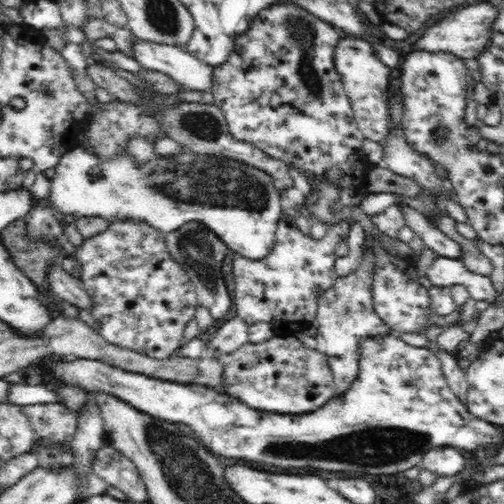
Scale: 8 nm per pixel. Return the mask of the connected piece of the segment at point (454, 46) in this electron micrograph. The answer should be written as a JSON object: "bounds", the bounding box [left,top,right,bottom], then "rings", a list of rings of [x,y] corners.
{"bounds":[415,3,498,60],"rings":[[[490,3],[468,5],[456,12],[448,13],[433,25],[429,26],[425,33],[415,42],[416,48],[428,52],[447,52],[466,60],[466,58],[478,58],[480,52],[488,46],[492,24],[498,18],[498,9]]]}

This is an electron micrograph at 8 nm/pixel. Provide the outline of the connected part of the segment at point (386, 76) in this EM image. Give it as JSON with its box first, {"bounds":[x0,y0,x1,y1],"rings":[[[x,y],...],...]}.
{"bounds":[334,38,391,143],"rings":[[[363,38],[340,39],[334,48],[334,64],[340,75],[344,92],[350,104],[360,132],[364,138],[377,143],[389,135],[388,127],[388,86],[390,86],[391,68],[383,64],[377,53],[377,45]]]}

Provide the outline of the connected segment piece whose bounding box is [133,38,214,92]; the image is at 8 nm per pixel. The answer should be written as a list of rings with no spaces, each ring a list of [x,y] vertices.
[[[138,39],[133,54],[144,69],[167,74],[185,90],[210,91],[214,68],[209,64],[181,47]]]

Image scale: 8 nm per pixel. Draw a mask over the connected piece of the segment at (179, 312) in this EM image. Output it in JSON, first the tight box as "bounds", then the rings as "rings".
{"bounds":[73,223,199,360],"rings":[[[110,223],[105,232],[84,240],[75,250],[73,258],[82,265],[79,279],[92,299],[91,315],[96,322],[94,330],[106,343],[158,360],[175,356],[175,350],[182,344],[184,330],[194,318],[199,302],[189,271],[182,269],[170,255],[164,234],[144,223]]]}

